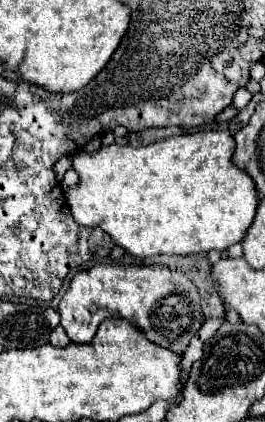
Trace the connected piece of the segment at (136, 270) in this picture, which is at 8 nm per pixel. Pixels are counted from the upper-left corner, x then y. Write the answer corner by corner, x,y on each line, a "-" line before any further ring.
94,265
88,271
80,271
70,281
60,307
60,325
64,327
68,339
78,345
92,343
98,325
108,317
128,319
132,325
144,331
144,335
162,347
176,353
184,353
190,339
198,333
202,325
202,305
198,289
192,281
164,265

